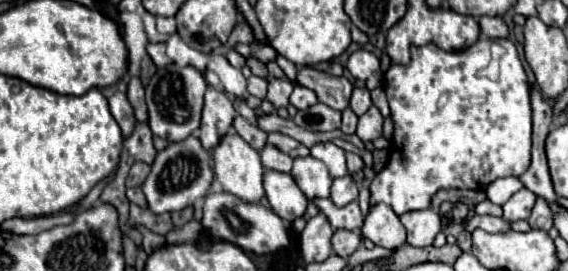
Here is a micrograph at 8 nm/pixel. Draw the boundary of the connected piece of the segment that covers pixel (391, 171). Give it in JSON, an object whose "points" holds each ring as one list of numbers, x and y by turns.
{"points":[[482,36,466,50,444,52,436,44,412,46,408,64,392,64,386,72,386,96,394,120,394,138,388,164,374,176,370,204,386,202,400,216,410,210,430,208,432,196,440,188,470,188,484,190,490,182,504,176,520,176,530,164,530,138,532,138,532,109,528,76,516,46,504,38,506,54,500,62,500,78,488,80,487,73,478,73,490,62,492,40]]}

